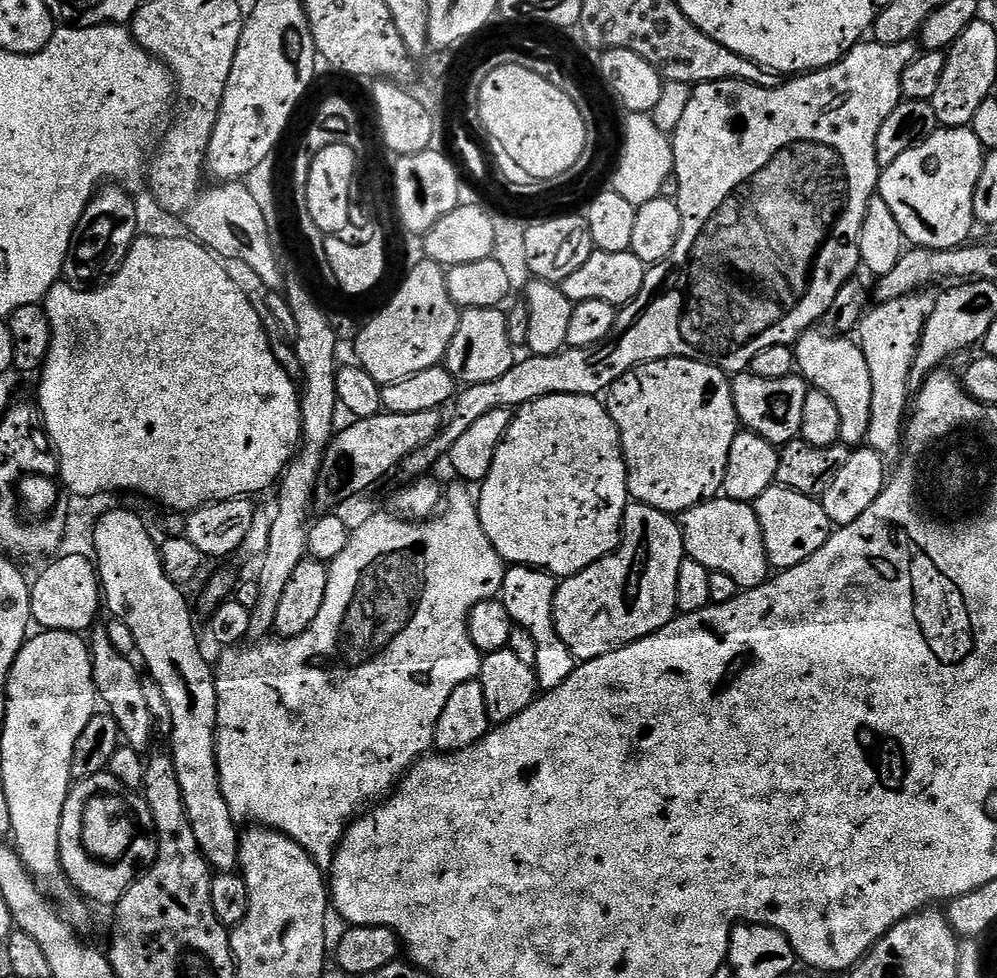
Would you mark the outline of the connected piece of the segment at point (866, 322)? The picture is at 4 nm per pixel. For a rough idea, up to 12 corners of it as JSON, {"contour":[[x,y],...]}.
{"contour":[[918,290],[856,327],[873,383],[865,441],[903,443],[909,372],[936,305]]}

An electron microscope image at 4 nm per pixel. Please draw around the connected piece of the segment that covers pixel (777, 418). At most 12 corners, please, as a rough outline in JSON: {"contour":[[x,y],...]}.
{"contour":[[803,376],[731,377],[736,419],[783,446],[797,439]]}

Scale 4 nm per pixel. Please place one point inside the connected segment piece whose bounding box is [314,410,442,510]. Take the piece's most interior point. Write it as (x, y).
(358, 457)

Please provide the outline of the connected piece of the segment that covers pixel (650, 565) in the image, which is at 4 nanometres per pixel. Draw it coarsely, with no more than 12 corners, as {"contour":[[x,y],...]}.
{"contour":[[629,503],[619,548],[561,579],[577,661],[678,615],[675,515]]}

